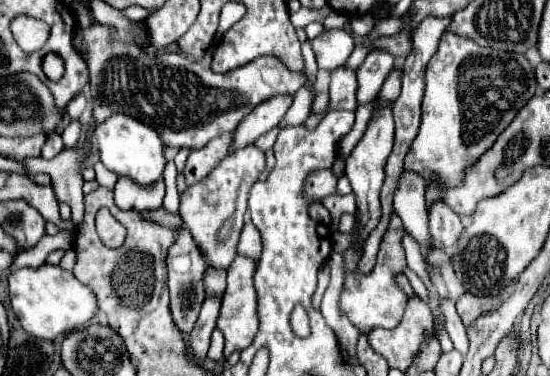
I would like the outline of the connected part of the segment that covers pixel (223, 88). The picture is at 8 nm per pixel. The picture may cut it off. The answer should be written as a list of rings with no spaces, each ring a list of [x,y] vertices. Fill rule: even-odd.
[[[97,21],[93,27],[83,29],[95,123],[105,121],[113,113],[125,113],[157,129],[167,147],[201,149],[213,137],[233,131],[247,115],[247,109],[281,93],[293,95],[307,83],[305,73],[291,73],[275,57],[257,57],[249,65],[219,75],[209,67],[209,53],[197,61],[179,53],[155,55],[149,59],[139,47],[123,43],[119,37],[109,41],[113,33],[113,27],[99,25]]]

